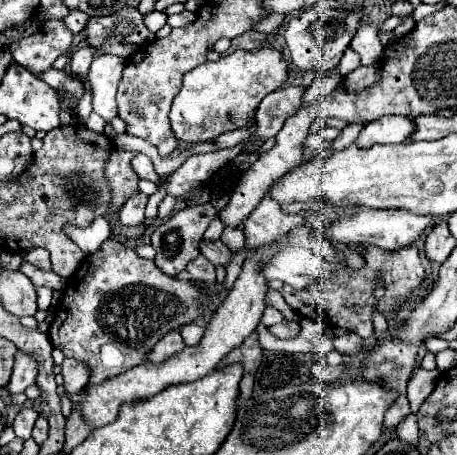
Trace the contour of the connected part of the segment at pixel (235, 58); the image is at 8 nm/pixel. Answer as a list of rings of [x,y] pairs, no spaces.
[[[265,46],[259,50],[235,50],[217,62],[203,62],[189,70],[183,86],[173,100],[171,128],[175,136],[187,144],[215,140],[225,130],[247,126],[255,118],[259,102],[287,80],[287,64],[281,52]]]

